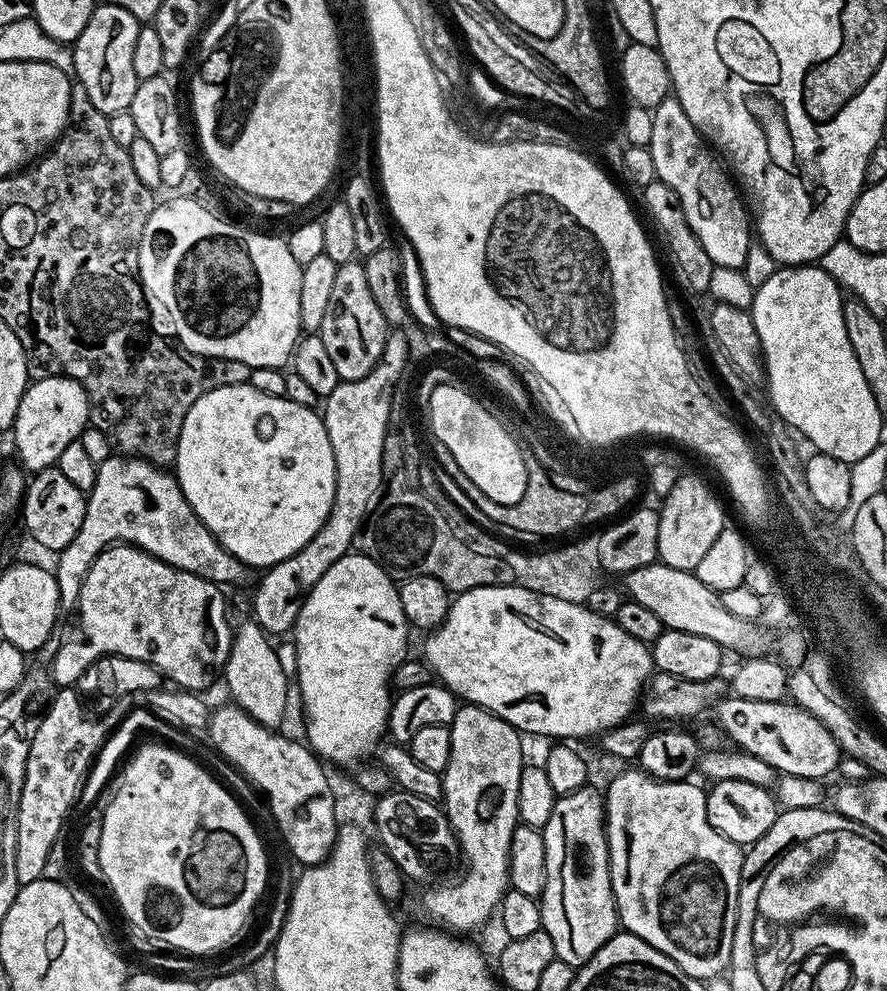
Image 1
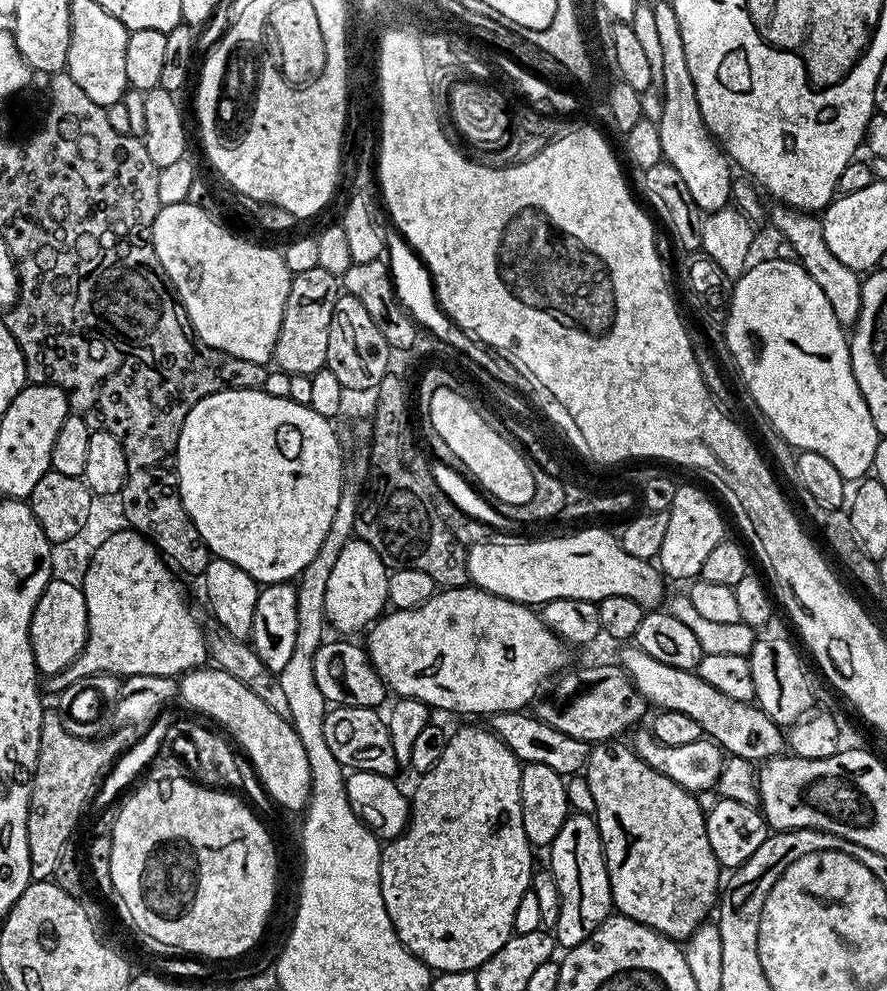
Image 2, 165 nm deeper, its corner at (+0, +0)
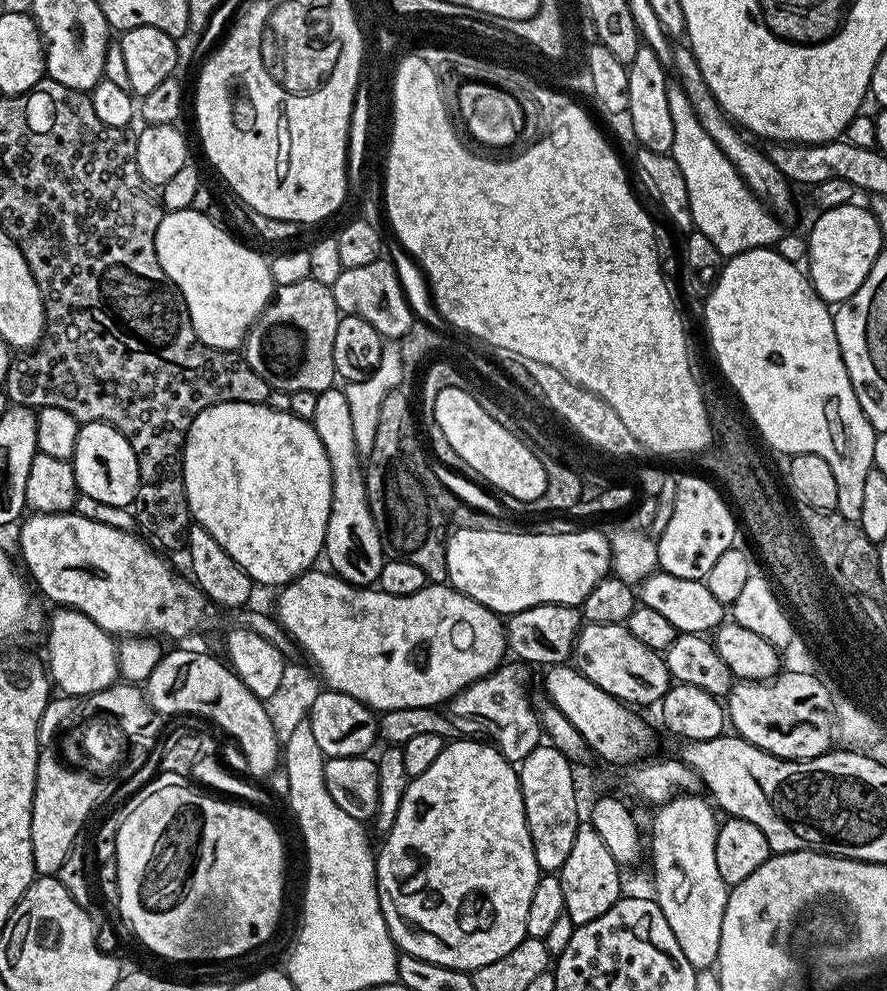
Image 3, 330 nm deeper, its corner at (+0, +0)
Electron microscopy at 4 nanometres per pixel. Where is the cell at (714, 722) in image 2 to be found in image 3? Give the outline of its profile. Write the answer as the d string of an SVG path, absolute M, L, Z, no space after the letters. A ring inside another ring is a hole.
M585 623L576 639L574 667L590 682L629 706L652 704L663 700L670 687L668 667L661 653L638 642L623 624L602 626Z

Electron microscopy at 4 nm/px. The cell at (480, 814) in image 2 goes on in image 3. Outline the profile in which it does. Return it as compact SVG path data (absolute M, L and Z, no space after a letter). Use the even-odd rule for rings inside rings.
M456 738L445 743L442 754L438 754L436 761L423 774L409 779L406 794L402 794L402 806L398 806L398 818L394 818L394 826L383 837L384 845L381 848L379 845L375 853L376 889L388 932L401 953L408 953L426 962L437 963L438 966L457 968L471 973L482 966L490 966L490 962L498 962L502 954L510 954L514 946L518 946L526 939L528 936L526 918L530 915L530 898L534 898L534 886L538 886L542 873L534 858L534 846L530 842L530 830L526 826L526 814L522 802L520 773L514 767L513 761L507 760L495 743L485 742L483 739L482 741L460 739Z

